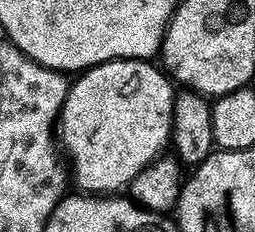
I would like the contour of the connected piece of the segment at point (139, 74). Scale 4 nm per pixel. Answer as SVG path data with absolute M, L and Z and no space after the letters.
M112 59L80 72L69 84L59 116L59 143L67 159L69 154L72 182L74 179L85 193L124 192L129 182L170 146L174 96L175 87L168 74L153 61Z

